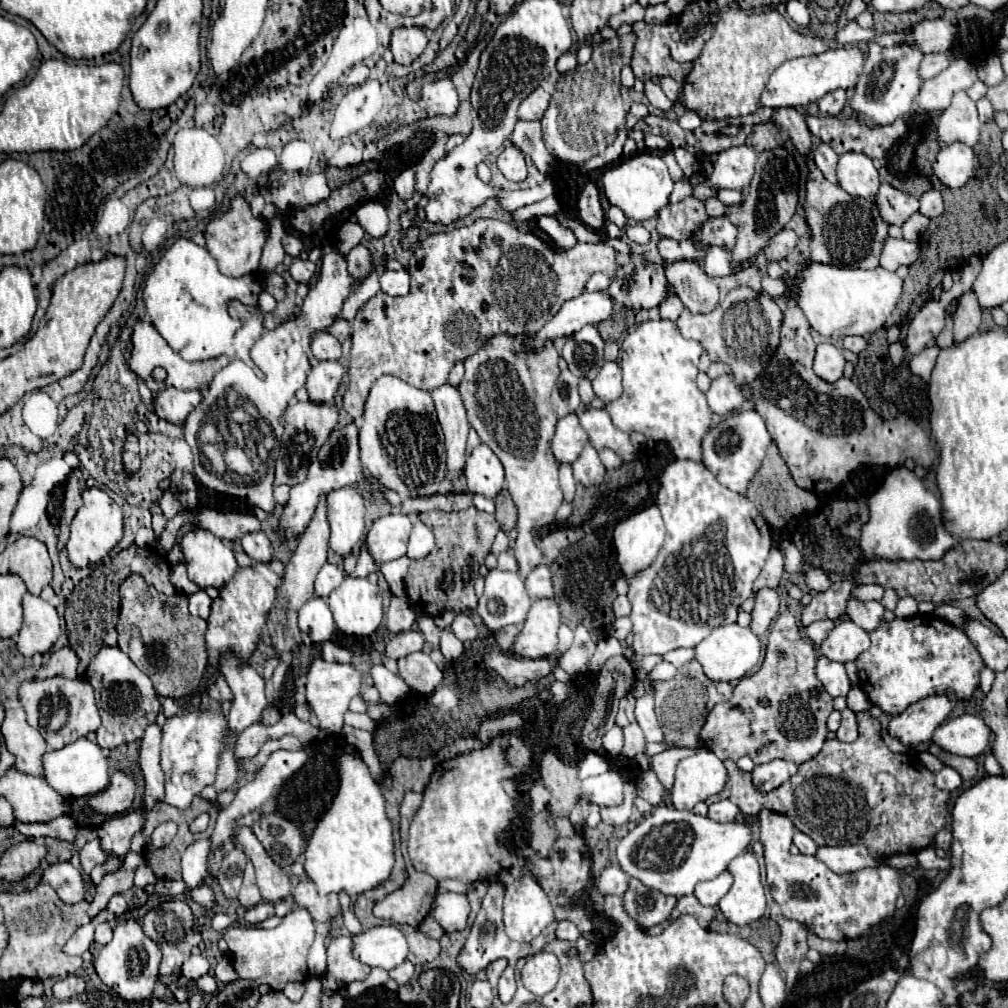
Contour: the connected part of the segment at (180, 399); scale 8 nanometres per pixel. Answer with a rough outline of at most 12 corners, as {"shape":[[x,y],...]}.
{"shape":[[166,387],[154,395],[160,419],[182,423],[200,401],[200,391]]}

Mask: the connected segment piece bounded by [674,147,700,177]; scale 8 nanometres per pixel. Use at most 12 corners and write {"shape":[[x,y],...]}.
{"shape":[[674,149],[678,167],[686,177],[700,169],[700,163],[686,149]]}

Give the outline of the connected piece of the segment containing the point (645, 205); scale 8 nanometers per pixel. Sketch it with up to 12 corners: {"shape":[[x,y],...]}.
{"shape":[[656,153],[604,171],[608,201],[638,223],[668,203],[674,181]]}

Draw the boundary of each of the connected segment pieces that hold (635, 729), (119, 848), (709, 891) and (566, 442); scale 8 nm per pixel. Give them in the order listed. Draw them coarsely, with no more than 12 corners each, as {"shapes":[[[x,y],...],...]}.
{"shapes":[[[638,723],[624,727],[624,755],[646,751],[646,739]],[[142,809],[104,821],[98,829],[108,857],[124,859],[142,829]],[[732,875],[702,881],[694,897],[702,905],[716,907],[720,897],[732,887]],[[574,413],[558,419],[554,457],[574,463],[588,433]]]}

